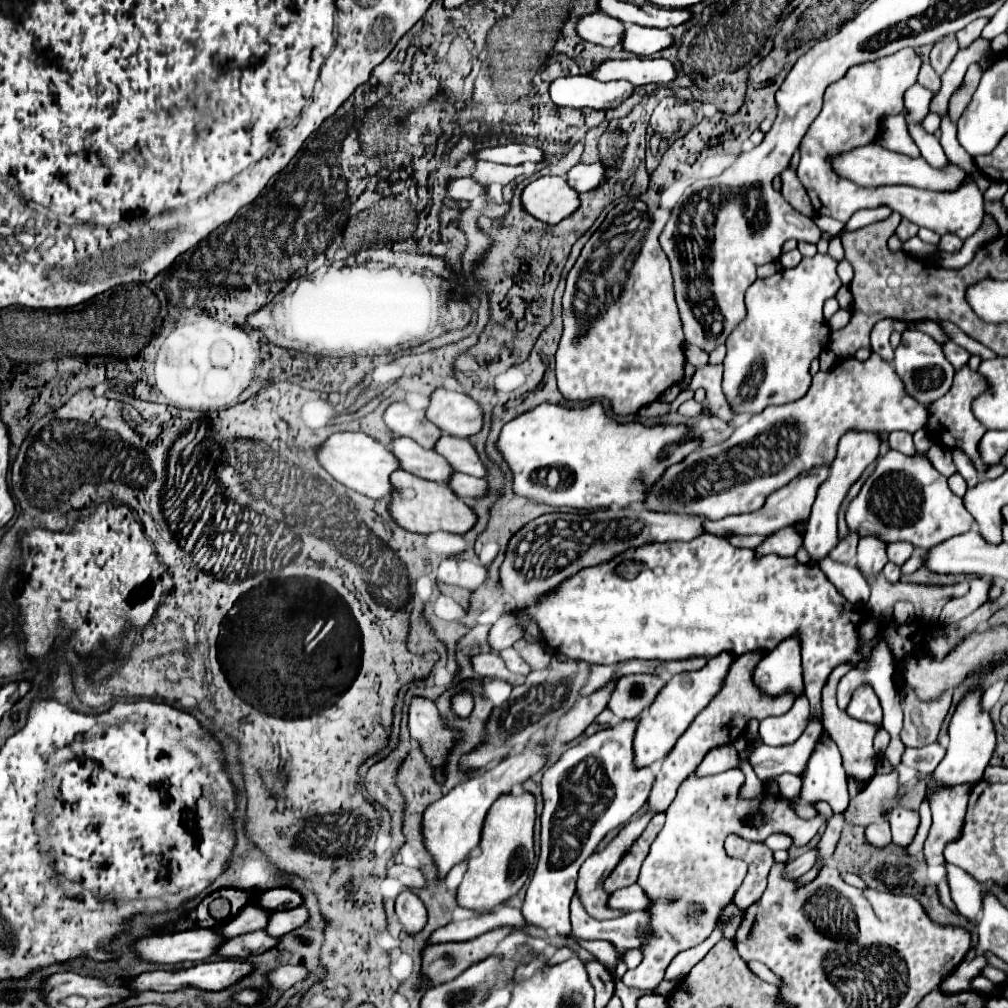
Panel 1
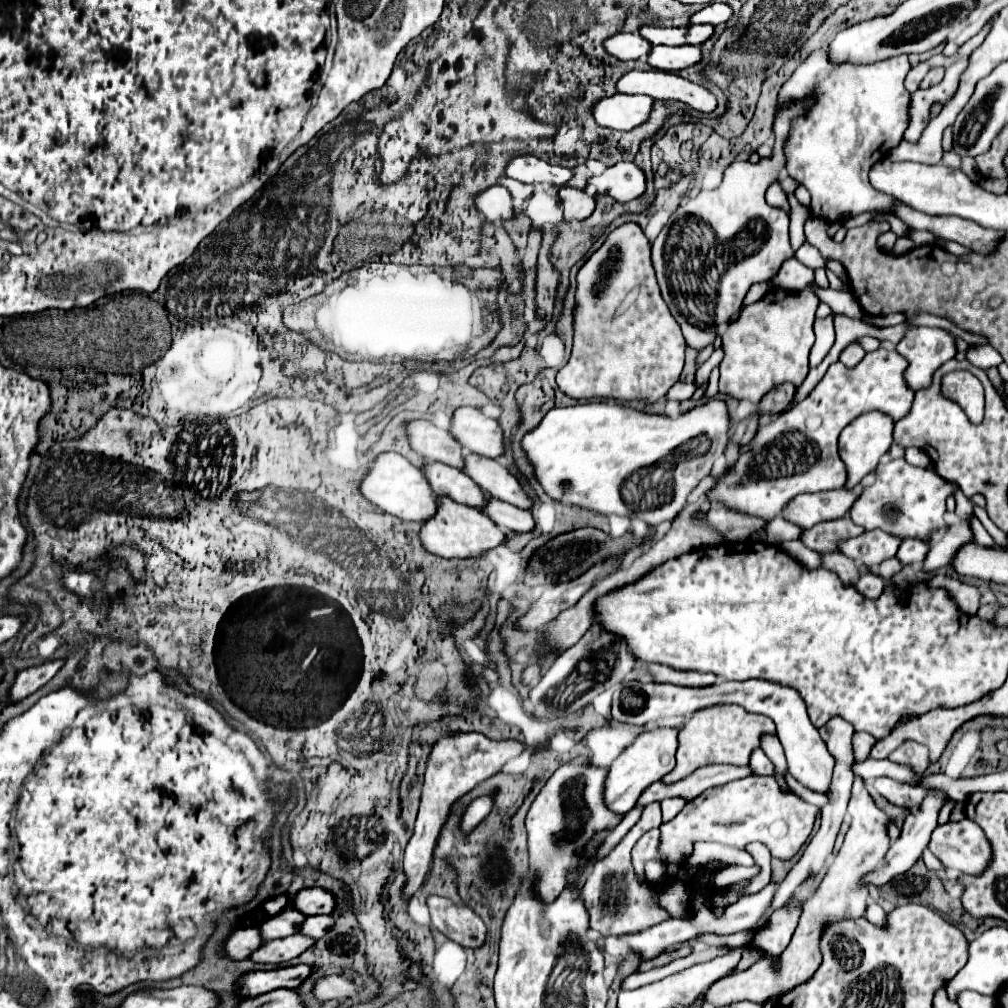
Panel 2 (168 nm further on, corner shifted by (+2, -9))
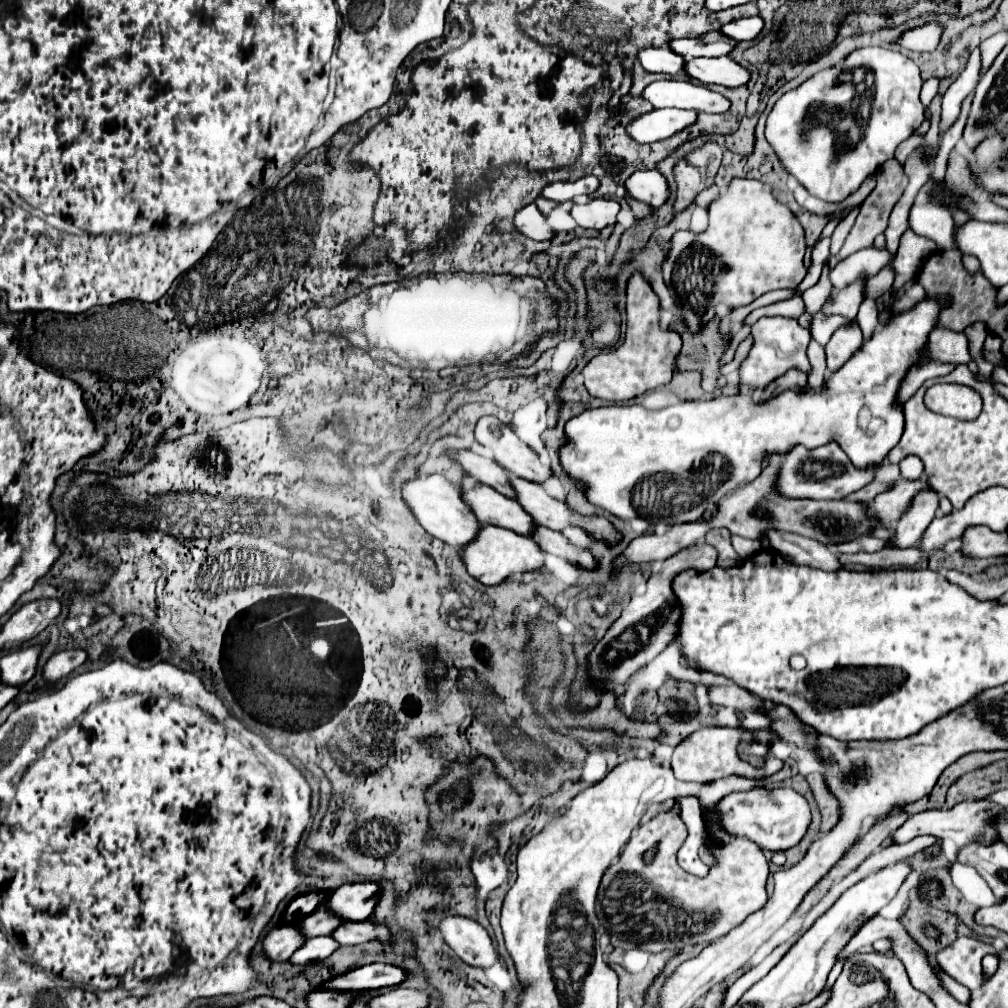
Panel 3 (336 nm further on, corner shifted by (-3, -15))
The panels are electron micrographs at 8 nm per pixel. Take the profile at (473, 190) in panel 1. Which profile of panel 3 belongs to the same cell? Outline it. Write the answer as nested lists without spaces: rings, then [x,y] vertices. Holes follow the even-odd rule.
[[[528,204],[520,212],[516,212],[514,224],[520,234],[524,234],[536,242],[554,238],[554,230],[550,228],[550,224],[546,222],[544,214],[538,210],[536,204]]]

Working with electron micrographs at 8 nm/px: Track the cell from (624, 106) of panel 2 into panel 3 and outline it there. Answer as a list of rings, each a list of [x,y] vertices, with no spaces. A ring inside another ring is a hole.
[[[664,108],[636,118],[626,130],[636,142],[658,142],[686,130],[696,122],[696,118],[696,110]]]

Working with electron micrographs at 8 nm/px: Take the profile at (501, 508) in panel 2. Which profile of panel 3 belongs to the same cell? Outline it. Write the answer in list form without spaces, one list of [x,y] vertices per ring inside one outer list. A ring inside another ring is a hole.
[[[540,526],[540,528],[536,528],[534,538],[536,538],[538,546],[544,548],[544,552],[560,556],[560,558],[568,560],[570,564],[578,564],[584,570],[596,570],[598,568],[598,560],[592,556],[592,552],[588,548],[572,544],[560,532],[554,532],[554,530],[548,530],[548,528]]]

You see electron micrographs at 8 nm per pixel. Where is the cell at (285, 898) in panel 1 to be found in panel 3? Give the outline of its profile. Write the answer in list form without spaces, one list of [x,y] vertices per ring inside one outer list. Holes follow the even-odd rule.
[[[376,882],[344,884],[328,896],[326,908],[338,916],[344,916],[346,920],[360,922],[368,920],[374,914],[378,900],[380,900],[380,884]]]

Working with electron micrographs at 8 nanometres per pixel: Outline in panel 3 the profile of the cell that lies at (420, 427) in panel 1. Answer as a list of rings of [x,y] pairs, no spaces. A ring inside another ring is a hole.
[[[472,448],[472,450],[454,450],[452,456],[464,466],[464,470],[474,480],[478,480],[486,486],[492,486],[494,490],[498,490],[500,494],[504,494],[508,498],[516,498],[516,494],[512,492],[512,484],[510,484],[512,476],[506,472],[506,468],[496,464],[496,460],[484,456],[476,448]]]

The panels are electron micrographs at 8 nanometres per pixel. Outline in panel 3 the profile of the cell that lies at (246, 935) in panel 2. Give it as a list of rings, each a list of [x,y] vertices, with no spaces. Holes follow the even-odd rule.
[[[282,926],[272,930],[266,938],[264,938],[264,950],[270,956],[270,960],[278,960],[278,962],[286,962],[290,960],[290,956],[302,948],[302,944],[308,938],[304,936],[304,932],[300,930],[300,926]]]

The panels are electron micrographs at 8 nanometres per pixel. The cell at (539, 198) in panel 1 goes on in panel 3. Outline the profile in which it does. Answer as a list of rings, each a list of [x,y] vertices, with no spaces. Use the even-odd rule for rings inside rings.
[[[596,198],[590,204],[572,206],[572,218],[578,222],[578,226],[592,228],[592,230],[614,226],[618,212],[620,212],[620,204],[614,200],[604,200],[604,198]]]

